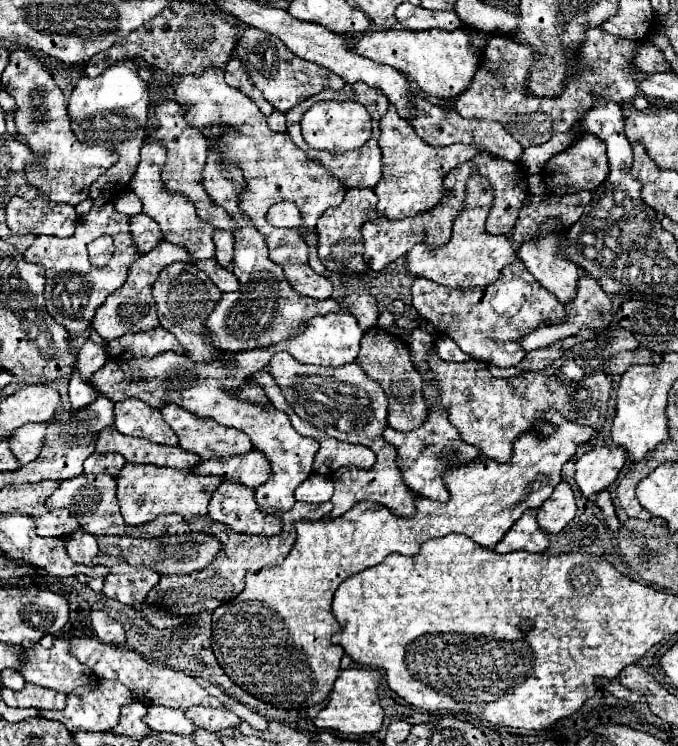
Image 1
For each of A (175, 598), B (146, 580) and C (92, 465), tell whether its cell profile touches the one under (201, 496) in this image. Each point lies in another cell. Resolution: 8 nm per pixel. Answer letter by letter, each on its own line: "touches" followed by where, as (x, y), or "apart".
A: touches (197, 515)
B: apart
C: touches (120, 470)

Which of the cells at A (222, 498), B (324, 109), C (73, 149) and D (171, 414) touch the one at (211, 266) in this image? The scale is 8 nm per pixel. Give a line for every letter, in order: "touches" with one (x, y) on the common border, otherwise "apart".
A: apart
B: apart
C: apart
D: apart

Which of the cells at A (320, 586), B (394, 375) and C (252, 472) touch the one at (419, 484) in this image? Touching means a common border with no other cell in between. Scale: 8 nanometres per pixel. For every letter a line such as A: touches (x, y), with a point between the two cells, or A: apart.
A: touches (444, 484)
B: touches (426, 416)
C: apart

